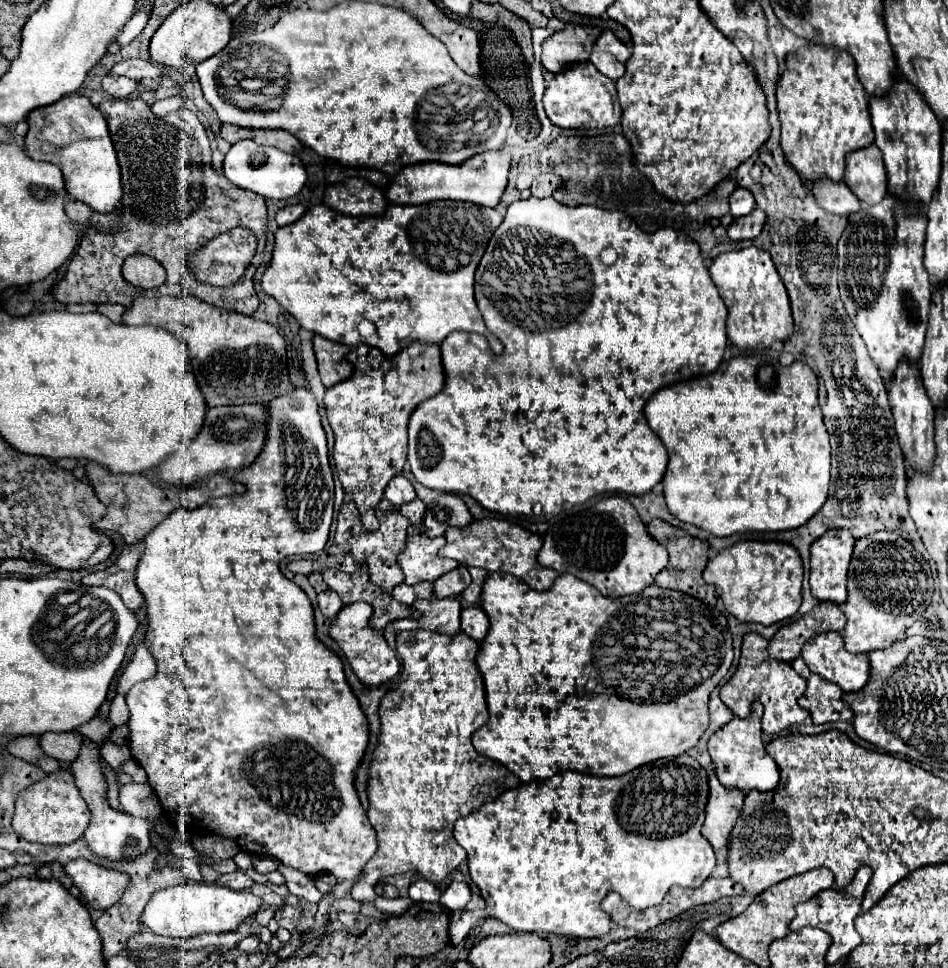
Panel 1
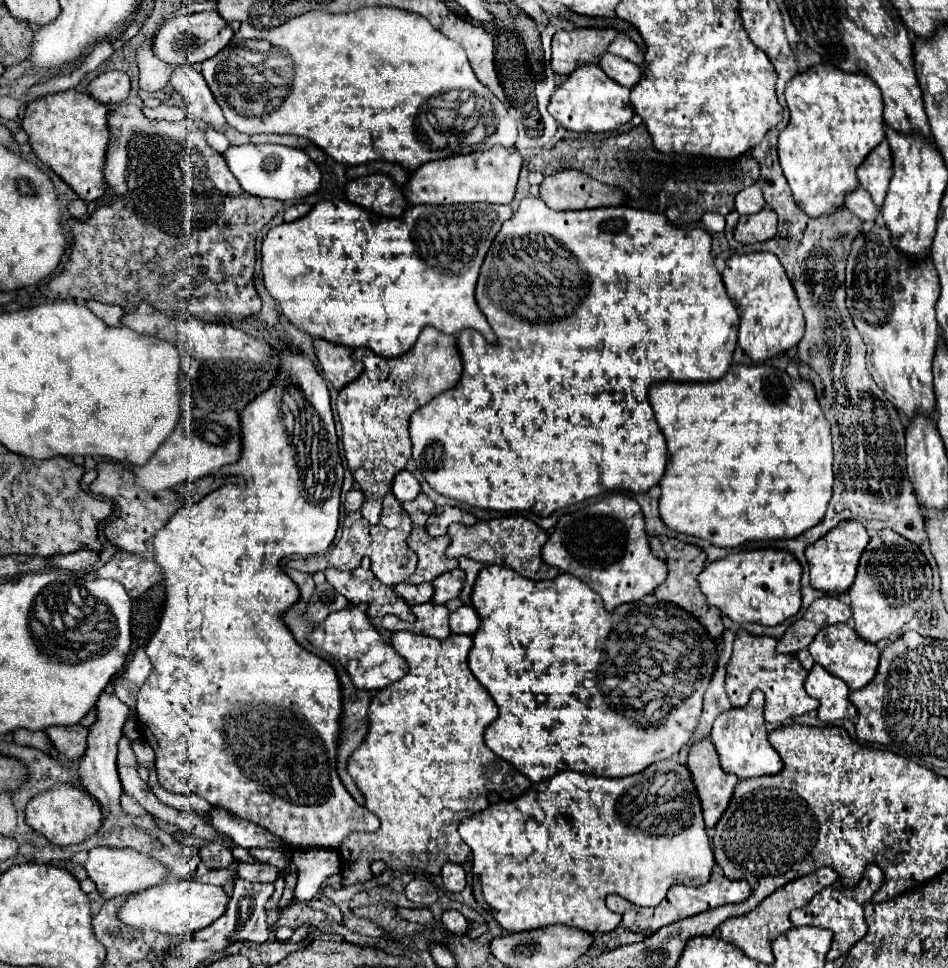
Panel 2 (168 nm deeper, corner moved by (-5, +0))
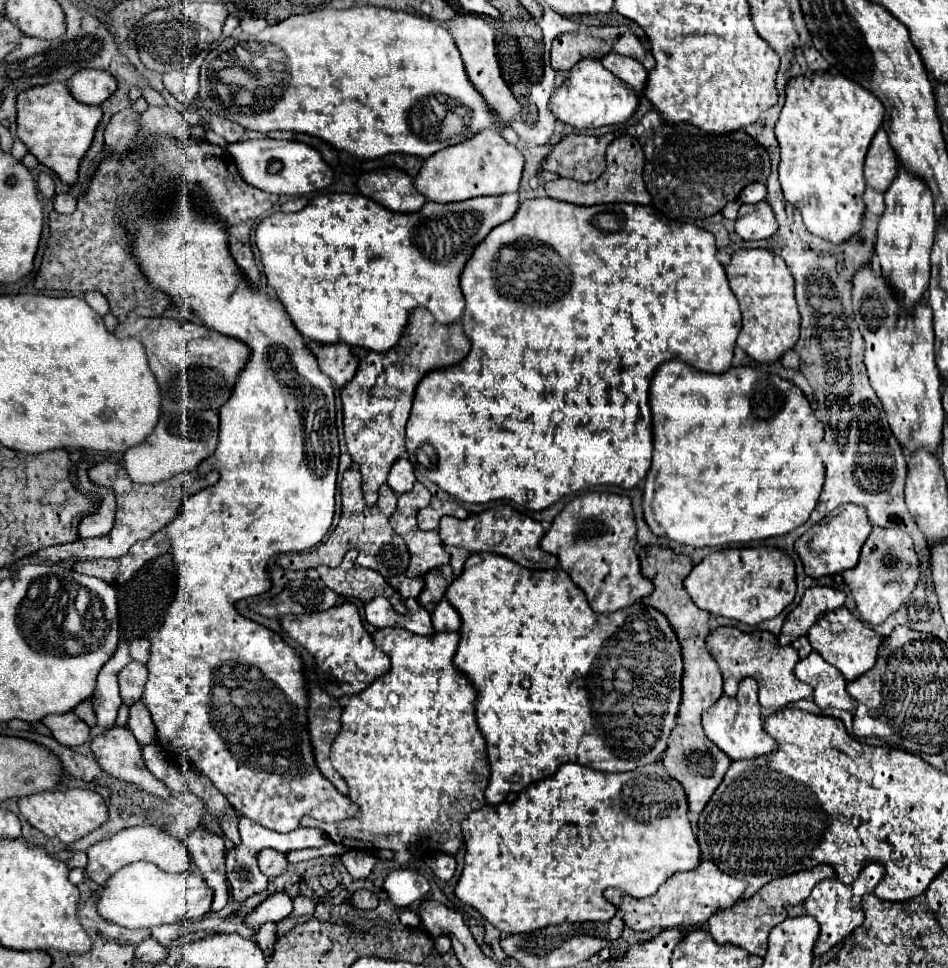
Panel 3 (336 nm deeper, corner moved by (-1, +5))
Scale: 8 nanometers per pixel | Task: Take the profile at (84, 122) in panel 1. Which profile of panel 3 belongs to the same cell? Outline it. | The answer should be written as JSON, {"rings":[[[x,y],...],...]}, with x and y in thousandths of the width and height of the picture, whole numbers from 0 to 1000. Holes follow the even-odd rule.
{"rings":[[[49,86],[32,90],[19,98],[19,144],[30,156],[51,175],[55,175],[65,189],[76,191],[82,185],[82,170],[93,156],[99,135],[108,123],[108,113],[80,104],[68,86]]]}

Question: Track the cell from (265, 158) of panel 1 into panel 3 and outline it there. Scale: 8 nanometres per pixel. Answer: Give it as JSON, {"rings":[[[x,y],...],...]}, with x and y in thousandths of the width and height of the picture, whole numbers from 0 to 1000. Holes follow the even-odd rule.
{"rings":[[[262,144],[241,150],[245,164],[259,189],[291,201],[323,201],[338,197],[352,187],[352,177],[342,168],[340,160],[316,146],[293,146],[293,144]]]}

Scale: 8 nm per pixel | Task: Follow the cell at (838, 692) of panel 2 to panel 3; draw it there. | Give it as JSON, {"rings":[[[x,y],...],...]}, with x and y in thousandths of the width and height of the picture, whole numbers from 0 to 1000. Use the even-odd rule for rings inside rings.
{"rings":[[[857,673],[852,679],[844,681],[840,691],[840,699],[852,708],[859,710],[859,726],[865,732],[890,732],[890,735],[903,735],[903,722],[899,722],[892,714],[892,701],[890,697],[871,685],[865,675]]]}

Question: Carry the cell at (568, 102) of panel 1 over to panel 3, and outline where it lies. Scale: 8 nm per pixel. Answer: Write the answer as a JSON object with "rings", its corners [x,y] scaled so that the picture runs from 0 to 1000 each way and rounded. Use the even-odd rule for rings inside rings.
{"rings":[[[614,61],[614,65],[608,65],[601,71],[601,77],[593,86],[593,90],[584,94],[580,102],[580,115],[586,123],[608,133],[624,133],[662,125],[673,111],[673,102],[675,98],[648,75],[637,71],[633,61]]]}

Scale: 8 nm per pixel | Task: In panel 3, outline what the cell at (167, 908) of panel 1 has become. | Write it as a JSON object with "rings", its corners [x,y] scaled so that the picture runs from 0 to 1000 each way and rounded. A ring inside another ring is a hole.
{"rings":[[[146,889],[122,900],[101,923],[103,945],[116,954],[148,960],[173,954],[194,954],[209,949],[222,941],[224,918],[211,904],[179,904],[162,896],[162,892]]]}

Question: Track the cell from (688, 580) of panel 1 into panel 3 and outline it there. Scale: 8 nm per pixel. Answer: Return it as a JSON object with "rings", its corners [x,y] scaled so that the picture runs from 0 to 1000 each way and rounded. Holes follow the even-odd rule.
{"rings":[[[675,565],[673,575],[675,575],[677,594],[690,602],[688,615],[684,615],[677,623],[703,635],[719,668],[719,683],[722,683],[719,726],[715,730],[713,749],[705,761],[705,772],[700,776],[698,788],[703,796],[722,813],[722,819],[726,823],[726,838],[730,844],[734,844],[741,840],[749,821],[755,817],[766,794],[770,792],[768,780],[743,759],[741,745],[738,745],[741,732],[753,728],[762,718],[762,697],[743,666],[743,660],[749,654],[749,633],[736,629],[719,604],[726,592],[730,590],[730,582],[726,573],[713,573],[698,565]]]}

